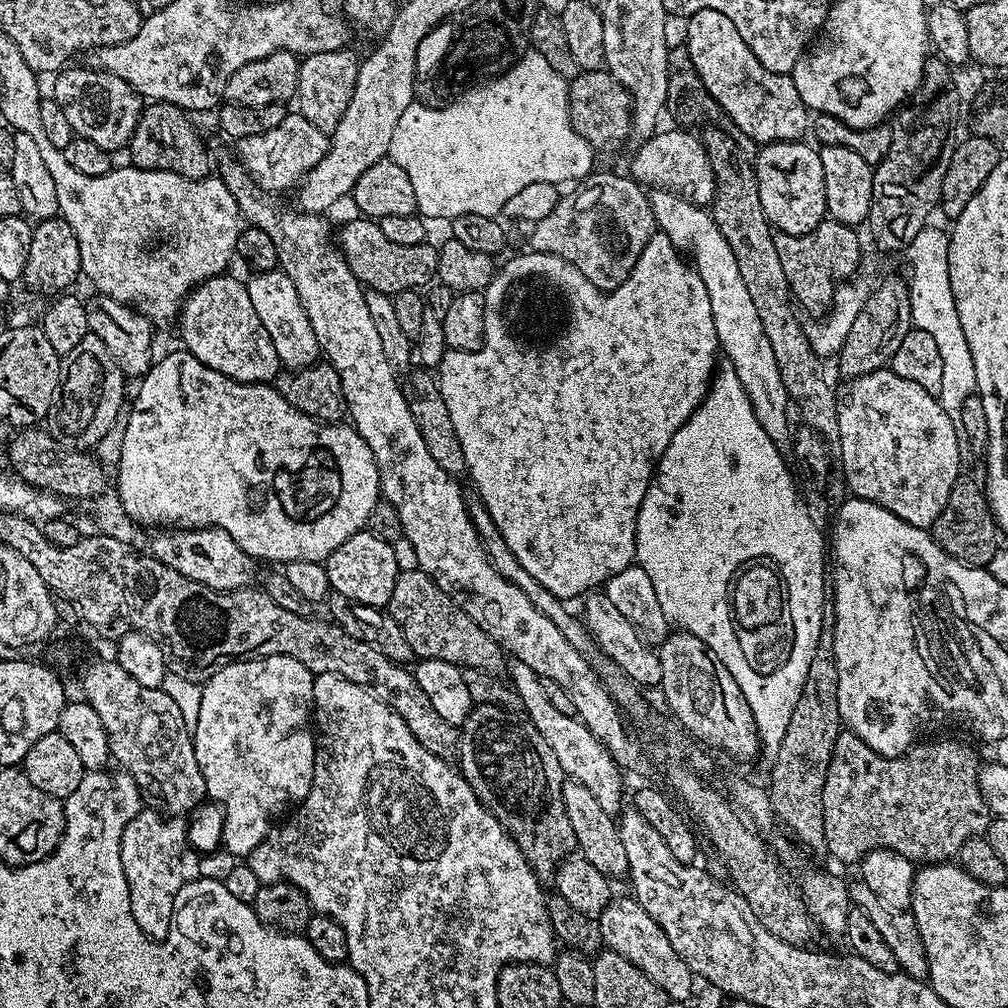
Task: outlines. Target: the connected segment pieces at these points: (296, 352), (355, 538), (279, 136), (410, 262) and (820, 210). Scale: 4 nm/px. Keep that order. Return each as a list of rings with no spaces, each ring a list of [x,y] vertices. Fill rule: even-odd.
[[[283,270],[274,272],[258,272],[247,277],[250,303],[254,306],[254,314],[262,318],[262,326],[266,326],[266,334],[270,334],[270,342],[274,342],[274,350],[278,350],[278,358],[285,369],[309,368],[321,359],[320,343],[314,334],[314,326],[310,326],[310,318],[302,306],[302,298],[298,298],[298,290],[294,290],[294,282]]]
[[[367,530],[358,531],[342,542],[342,546],[338,546],[338,550],[334,550],[334,554],[330,554],[326,561],[332,592],[359,604],[387,609],[394,594],[394,582],[401,573],[392,547],[382,542],[382,538],[374,538],[374,534]]]
[[[288,114],[279,126],[274,126],[274,130],[266,130],[266,134],[254,138],[235,141],[234,148],[240,165],[252,176],[256,185],[269,194],[277,194],[276,192],[290,187],[291,184],[299,185],[308,172],[314,170],[318,162],[322,162],[322,158],[328,153],[329,143],[329,133],[318,130],[318,126],[313,126],[311,122],[306,122],[304,116]]]
[[[355,218],[340,232],[338,236],[338,247],[344,254],[344,261],[350,266],[350,270],[358,279],[365,289],[373,292],[381,292],[387,296],[395,296],[397,292],[410,292],[413,290],[423,289],[431,285],[437,275],[438,250],[430,242],[419,244],[418,246],[398,246],[382,234],[379,223],[371,218]]]
[[[781,142],[763,145],[754,161],[756,189],[762,198],[762,210],[768,223],[778,232],[792,235],[810,234],[825,220],[826,182],[822,178],[822,158],[811,143]]]

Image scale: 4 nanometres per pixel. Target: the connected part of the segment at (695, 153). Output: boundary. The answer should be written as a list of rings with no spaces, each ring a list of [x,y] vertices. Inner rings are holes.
[[[676,130],[680,132],[657,131],[656,135],[651,136],[639,145],[640,149],[632,156],[632,169],[630,175],[635,183],[641,186],[649,186],[656,190],[666,192],[677,192],[682,198],[686,198],[692,204],[701,206],[711,205],[712,199],[716,196],[716,179],[714,178],[714,166],[710,166],[710,158],[704,149],[703,139],[699,135],[691,136],[688,130]]]

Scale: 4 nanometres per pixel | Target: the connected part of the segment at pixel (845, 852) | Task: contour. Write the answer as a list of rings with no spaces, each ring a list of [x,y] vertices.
[[[841,731],[840,737],[834,742],[834,754],[830,758],[830,766],[826,770],[826,782],[822,790],[824,848],[834,859],[841,860],[844,864],[853,863],[852,865],[855,865],[863,860],[867,852],[872,852],[875,848],[885,848],[891,852],[902,854],[913,862],[948,862],[959,857],[962,846],[967,840],[975,836],[984,836],[987,833],[990,813],[986,802],[982,798],[982,790],[978,786],[978,774],[982,767],[982,760],[976,757],[975,750],[968,744],[959,744],[956,740],[932,740],[929,744],[924,743],[917,742],[913,744],[901,756],[883,756],[874,750],[870,750],[870,746],[866,746],[866,742],[862,742],[862,738],[858,738],[853,732]]]

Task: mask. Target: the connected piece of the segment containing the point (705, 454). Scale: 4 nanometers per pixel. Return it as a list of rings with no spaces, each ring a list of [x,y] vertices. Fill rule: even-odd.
[[[731,366],[717,367],[712,383],[708,386],[708,394],[704,401],[690,414],[686,423],[670,438],[670,446],[656,463],[656,471],[646,490],[646,498],[642,498],[642,506],[638,510],[636,523],[636,559],[635,563],[650,577],[654,591],[658,593],[658,603],[662,606],[662,614],[673,625],[683,626],[694,638],[702,638],[706,646],[734,674],[734,682],[738,682],[738,690],[746,698],[750,714],[754,716],[756,733],[760,736],[761,749],[768,754],[775,754],[782,746],[782,738],[786,738],[786,726],[790,726],[790,714],[794,714],[794,706],[798,706],[798,698],[802,694],[802,682],[806,682],[806,670],[810,670],[810,658],[814,658],[814,650],[818,646],[818,638],[822,630],[822,618],[826,615],[826,536],[820,533],[818,525],[812,521],[796,484],[792,481],[792,472],[784,461],[781,449],[762,430],[754,410],[750,406],[750,398],[738,380],[738,374]]]

